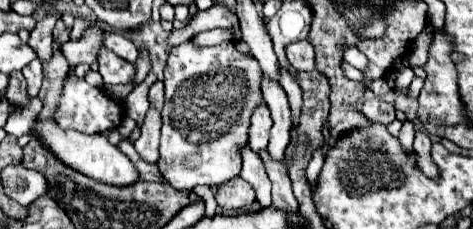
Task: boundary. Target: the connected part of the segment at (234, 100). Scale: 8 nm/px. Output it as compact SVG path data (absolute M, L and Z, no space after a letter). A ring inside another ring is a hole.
M184 42L176 48L172 48L166 68L164 68L164 108L162 108L162 138L160 138L160 158L158 158L158 168L162 172L162 176L168 180L170 186L174 186L176 190L192 190L194 186L206 184L206 186L220 186L228 180L232 180L234 176L240 174L240 164L242 160L238 158L238 150L242 148L242 142L248 142L248 126L250 126L250 114L254 110L254 106L258 106L258 102L262 102L262 92L258 90L258 72L260 72L260 64L244 54L238 54L234 50L234 42L222 42L218 46L210 46L210 48L200 48L200 46L192 46L192 42Z

